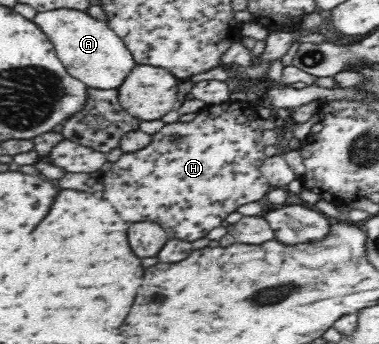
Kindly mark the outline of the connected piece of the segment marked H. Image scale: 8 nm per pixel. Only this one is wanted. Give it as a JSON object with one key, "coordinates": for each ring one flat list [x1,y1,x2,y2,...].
{"coordinates":[[232,101,220,103,219,105,206,106,206,109,198,112,197,117,191,121,176,121,166,123,160,131,151,135,151,141,148,146,142,147,132,153,122,153,116,162,112,163,112,168,103,174,104,198,118,210,124,222,154,222,158,223,168,233,168,238,178,239,186,242,196,242,195,240,206,237,213,229,221,226,230,214,237,212,240,206,250,202,259,202,264,196,267,197,273,186,266,181,261,171,261,164,266,158,264,149,267,144,263,139,263,128,260,123,262,120,257,116,256,110,245,101]]}

